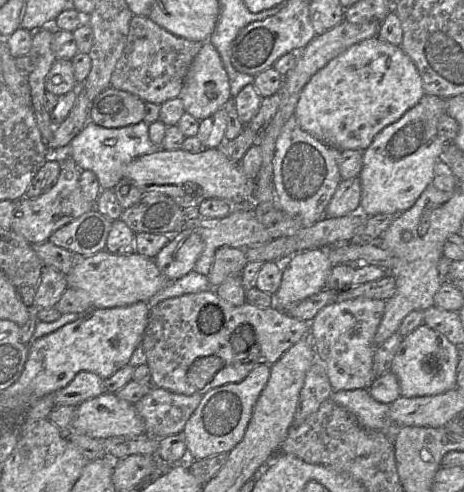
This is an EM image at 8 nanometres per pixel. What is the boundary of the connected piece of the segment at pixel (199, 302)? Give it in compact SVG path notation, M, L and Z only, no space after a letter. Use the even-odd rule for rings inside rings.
M215 289L209 290L209 291L202 291L198 293L193 294L186 294L180 297L171 298L168 300L165 300L158 305L150 308L149 310L149 317L147 321L147 325L143 334L143 338L140 344L140 347L142 348L148 366L151 374L151 385L156 388L163 388L165 390L168 390L175 394L181 394L181 395L193 395L195 393L198 393L202 396L204 396L209 391L218 388L220 386L226 385L226 384L232 384L232 383L238 383L242 380L244 380L248 374L257 366L259 365L273 365L276 363L294 344L299 342L303 338L310 337L310 323L307 323L302 320L298 320L295 318L290 317L287 313L279 310L277 307L270 307L270 308L259 308L255 307L249 303L244 303L241 306L234 306L224 300L222 300L216 293ZM209 356L216 356L219 357L223 361L223 367L220 369L217 374L214 376L214 378L201 390L198 390L194 386L192 386L187 381L187 372L190 368L190 366L199 358L203 357L209 357Z

